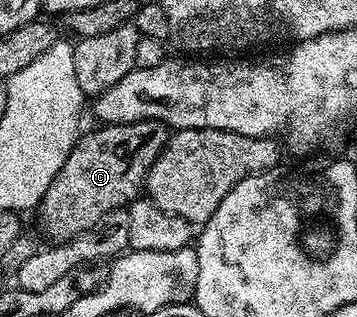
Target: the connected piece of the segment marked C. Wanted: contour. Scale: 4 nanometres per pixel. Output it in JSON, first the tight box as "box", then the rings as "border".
{"box":[39,120,170,241],"border":[[[157,120],[106,124],[97,129],[97,132],[85,131],[77,139],[62,170],[58,170],[54,182],[50,182],[46,194],[39,202],[40,228],[49,236],[49,241],[73,240],[78,234],[90,230],[108,212],[113,212],[116,208],[127,209],[128,205],[145,191],[148,172],[168,147],[170,129],[168,125]]]}

